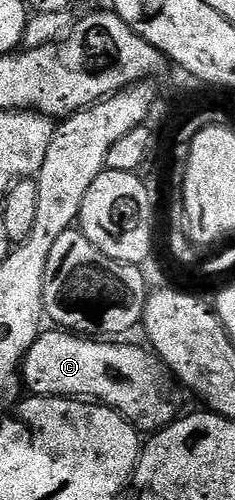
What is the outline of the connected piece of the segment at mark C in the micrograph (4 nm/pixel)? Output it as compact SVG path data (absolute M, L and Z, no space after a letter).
M66 329L44 330L25 353L21 383L32 396L44 399L82 397L112 407L136 429L154 433L175 422L175 399L171 396L172 376L158 355L146 346L134 347L127 341L100 341L80 337Z

